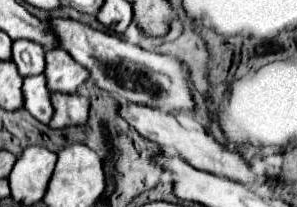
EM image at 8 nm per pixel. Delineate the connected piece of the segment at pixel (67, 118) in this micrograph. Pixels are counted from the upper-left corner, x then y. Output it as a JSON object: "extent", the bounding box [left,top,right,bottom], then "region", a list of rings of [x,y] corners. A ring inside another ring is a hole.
{"extent":[50,92,90,128],"region":[[[52,92],[50,102],[54,108],[50,128],[68,128],[68,126],[80,126],[88,120],[90,102],[82,94],[62,94]]]}

